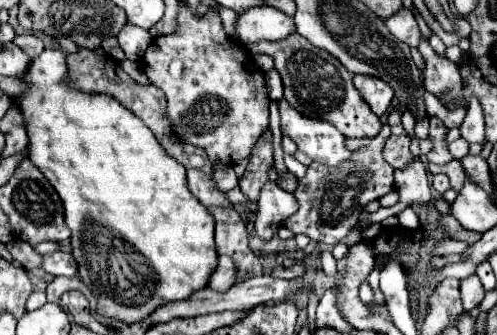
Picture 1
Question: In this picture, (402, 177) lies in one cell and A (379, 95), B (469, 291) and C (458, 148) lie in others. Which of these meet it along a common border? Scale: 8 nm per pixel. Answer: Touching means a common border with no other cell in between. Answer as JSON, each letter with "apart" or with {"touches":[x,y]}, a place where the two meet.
{"A":"apart","B":"apart","C":"apart"}

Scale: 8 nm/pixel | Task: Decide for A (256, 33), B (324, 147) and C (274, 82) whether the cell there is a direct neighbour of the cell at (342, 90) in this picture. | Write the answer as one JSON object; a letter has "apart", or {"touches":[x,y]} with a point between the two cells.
{"A":{"touches":[272,40]},"B":{"touches":[314,117]},"C":{"touches":[281,81]}}

